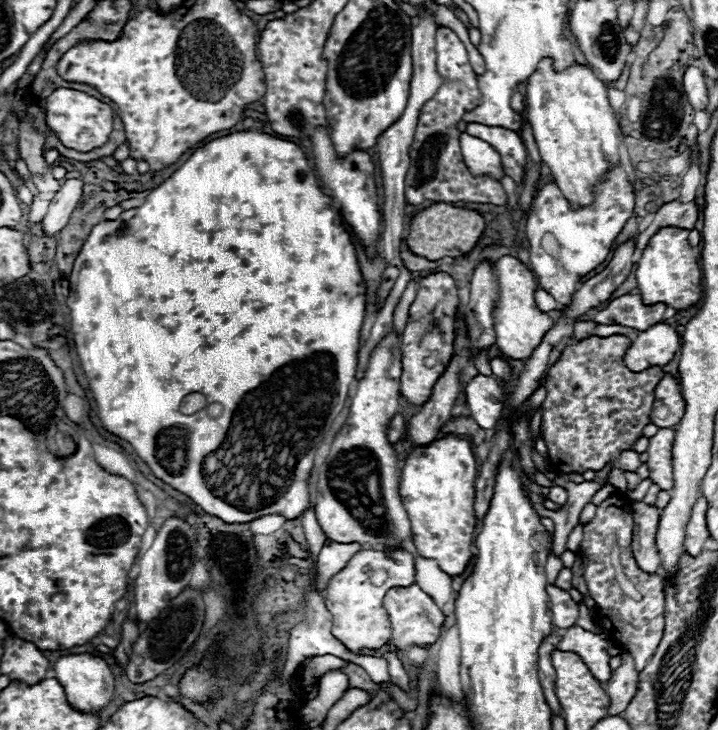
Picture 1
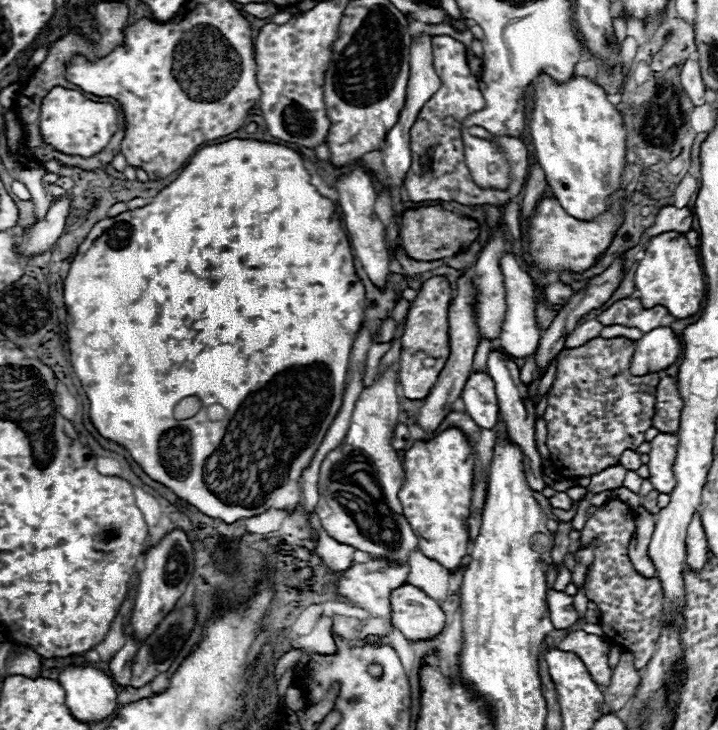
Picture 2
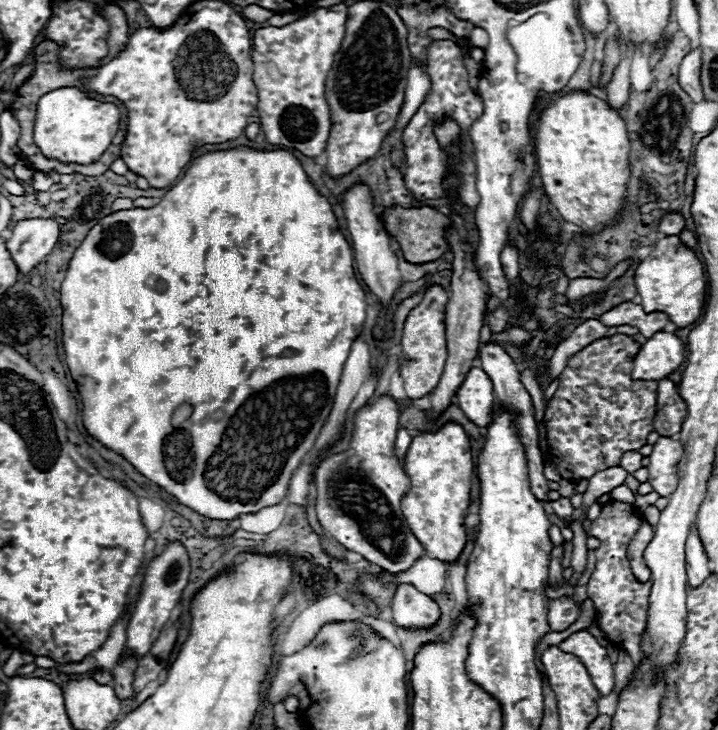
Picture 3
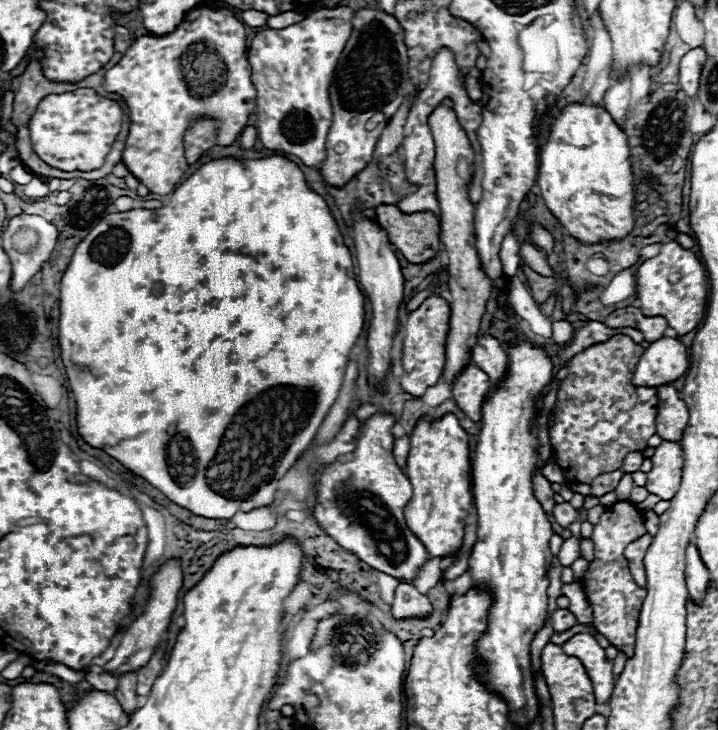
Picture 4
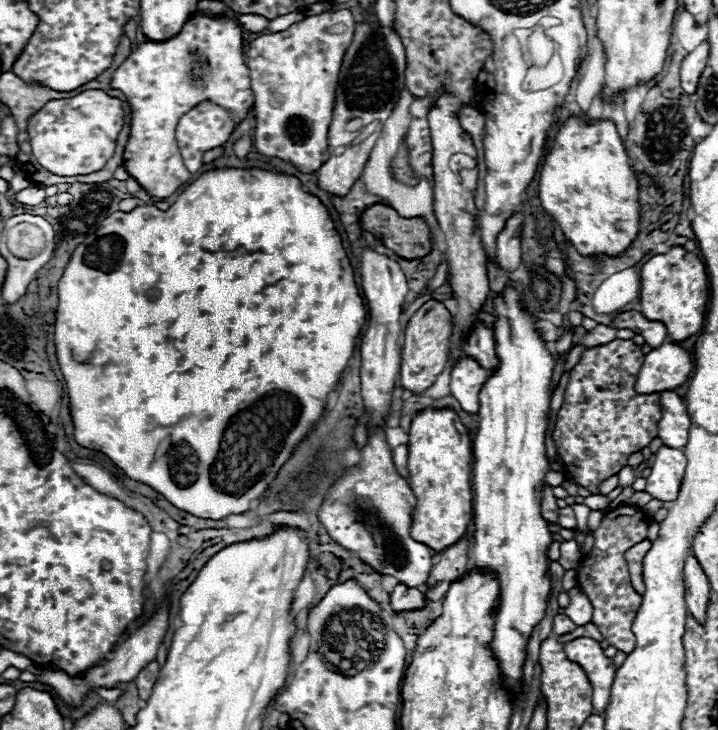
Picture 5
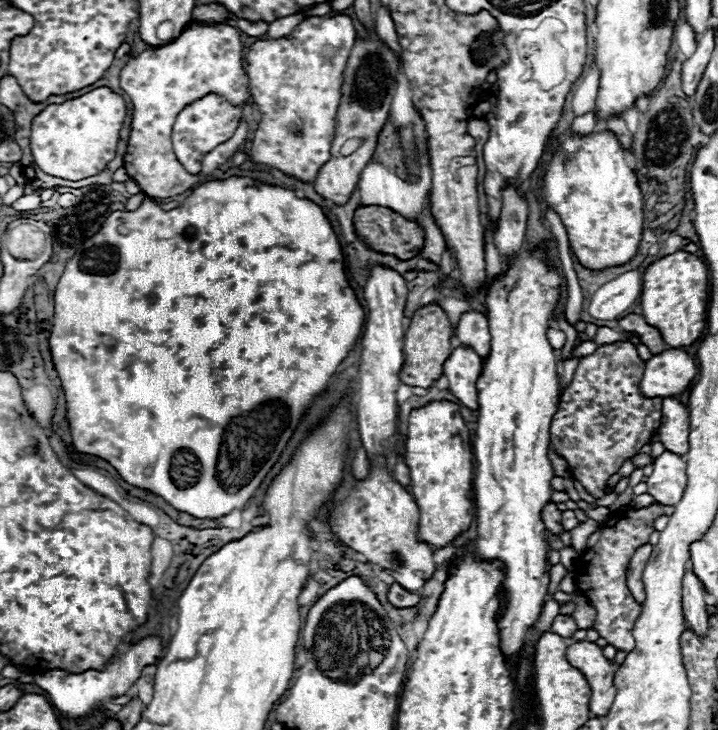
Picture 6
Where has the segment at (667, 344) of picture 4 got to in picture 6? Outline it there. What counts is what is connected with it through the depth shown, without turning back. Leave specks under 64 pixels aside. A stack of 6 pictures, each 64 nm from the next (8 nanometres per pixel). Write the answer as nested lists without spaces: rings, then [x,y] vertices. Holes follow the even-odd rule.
[[[666,348],[646,360],[640,380],[644,396],[680,396],[696,378],[694,360],[680,348]]]

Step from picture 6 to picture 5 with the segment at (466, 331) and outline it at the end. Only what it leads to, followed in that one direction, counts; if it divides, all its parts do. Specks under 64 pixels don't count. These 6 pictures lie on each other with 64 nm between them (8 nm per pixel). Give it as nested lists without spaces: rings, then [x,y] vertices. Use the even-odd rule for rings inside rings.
[[[476,324],[472,334],[468,336],[466,346],[464,346],[464,354],[472,356],[488,372],[494,372],[498,368],[498,364],[500,364],[500,360],[496,356],[494,334],[492,334],[492,330],[488,330],[488,328],[480,326],[480,324]]]

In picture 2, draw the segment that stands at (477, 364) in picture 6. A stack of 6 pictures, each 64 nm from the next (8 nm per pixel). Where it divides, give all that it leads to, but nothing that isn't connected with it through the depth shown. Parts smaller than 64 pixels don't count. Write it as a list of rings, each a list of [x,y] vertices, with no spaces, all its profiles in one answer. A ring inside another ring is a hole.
[[[472,372],[460,394],[466,406],[466,414],[486,430],[492,430],[498,422],[498,396],[494,380],[486,372]]]

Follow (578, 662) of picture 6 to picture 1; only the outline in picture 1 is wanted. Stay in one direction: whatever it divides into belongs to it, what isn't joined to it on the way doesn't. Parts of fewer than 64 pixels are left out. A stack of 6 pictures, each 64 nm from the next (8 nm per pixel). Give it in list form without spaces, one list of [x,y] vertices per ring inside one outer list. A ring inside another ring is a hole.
[[[570,626],[566,630],[566,636],[558,642],[558,650],[564,652],[576,652],[584,664],[590,668],[596,680],[606,682],[610,680],[610,654],[608,654],[610,640],[604,634],[588,632],[580,626]]]

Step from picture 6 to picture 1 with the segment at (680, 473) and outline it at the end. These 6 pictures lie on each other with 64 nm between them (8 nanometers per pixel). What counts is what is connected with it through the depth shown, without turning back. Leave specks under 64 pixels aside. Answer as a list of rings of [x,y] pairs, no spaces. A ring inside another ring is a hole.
[[[658,428],[658,432],[648,440],[648,468],[650,480],[660,486],[660,490],[670,490],[674,486],[672,478],[672,446],[674,446],[674,430]]]

